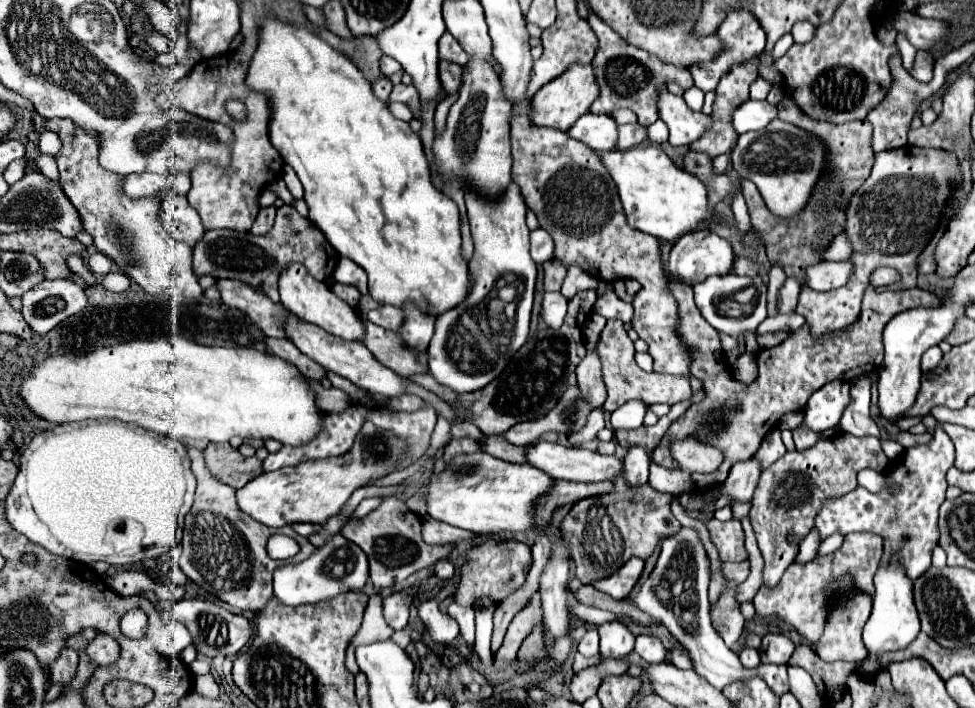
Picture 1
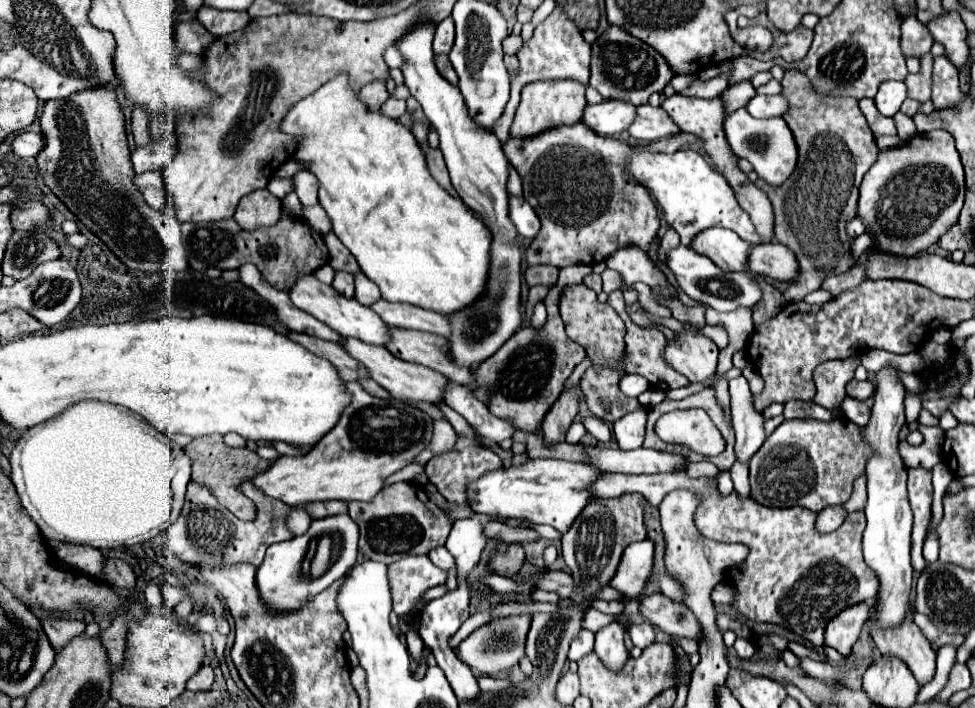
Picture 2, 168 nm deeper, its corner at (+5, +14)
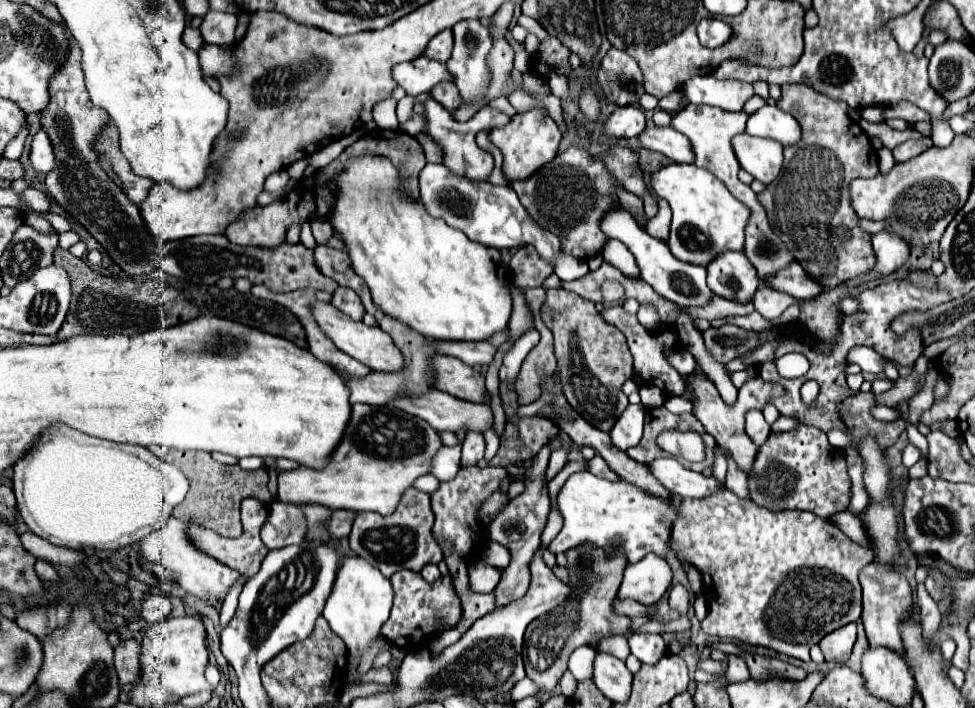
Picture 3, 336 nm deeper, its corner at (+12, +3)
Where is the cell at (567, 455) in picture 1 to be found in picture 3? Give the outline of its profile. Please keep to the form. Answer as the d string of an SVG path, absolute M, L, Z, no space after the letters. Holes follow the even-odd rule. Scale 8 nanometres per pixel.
M662 457L648 463L648 471L654 479L658 479L670 493L678 493L682 497L708 497L720 489L720 483L714 477L704 477L702 473L694 473L676 457Z

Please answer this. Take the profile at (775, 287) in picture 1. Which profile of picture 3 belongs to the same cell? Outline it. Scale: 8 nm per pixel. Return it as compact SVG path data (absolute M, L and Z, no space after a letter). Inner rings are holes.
M670 163L652 173L650 179L654 195L666 199L672 209L672 227L668 247L674 257L694 265L706 265L724 251L744 249L744 227L750 209L730 195L720 179L696 165Z

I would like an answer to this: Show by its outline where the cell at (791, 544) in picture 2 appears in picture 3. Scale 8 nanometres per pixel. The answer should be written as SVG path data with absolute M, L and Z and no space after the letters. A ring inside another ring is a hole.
M726 487L710 499L682 499L672 495L671 503L678 519L671 530L671 549L682 551L686 559L702 573L702 595L708 599L708 617L702 631L710 637L768 647L778 653L810 663L810 647L838 627L854 623L862 613L862 587L858 575L874 555L858 545L828 519L806 511L768 511L750 499L740 499Z

